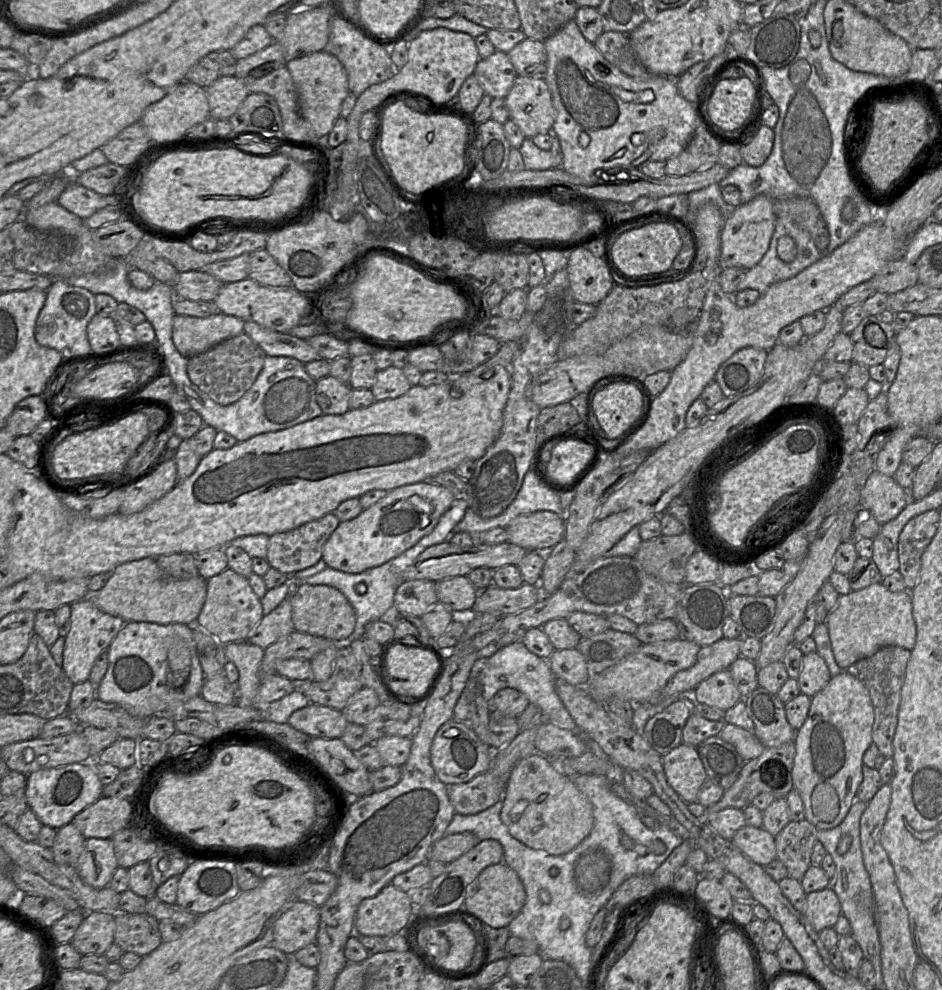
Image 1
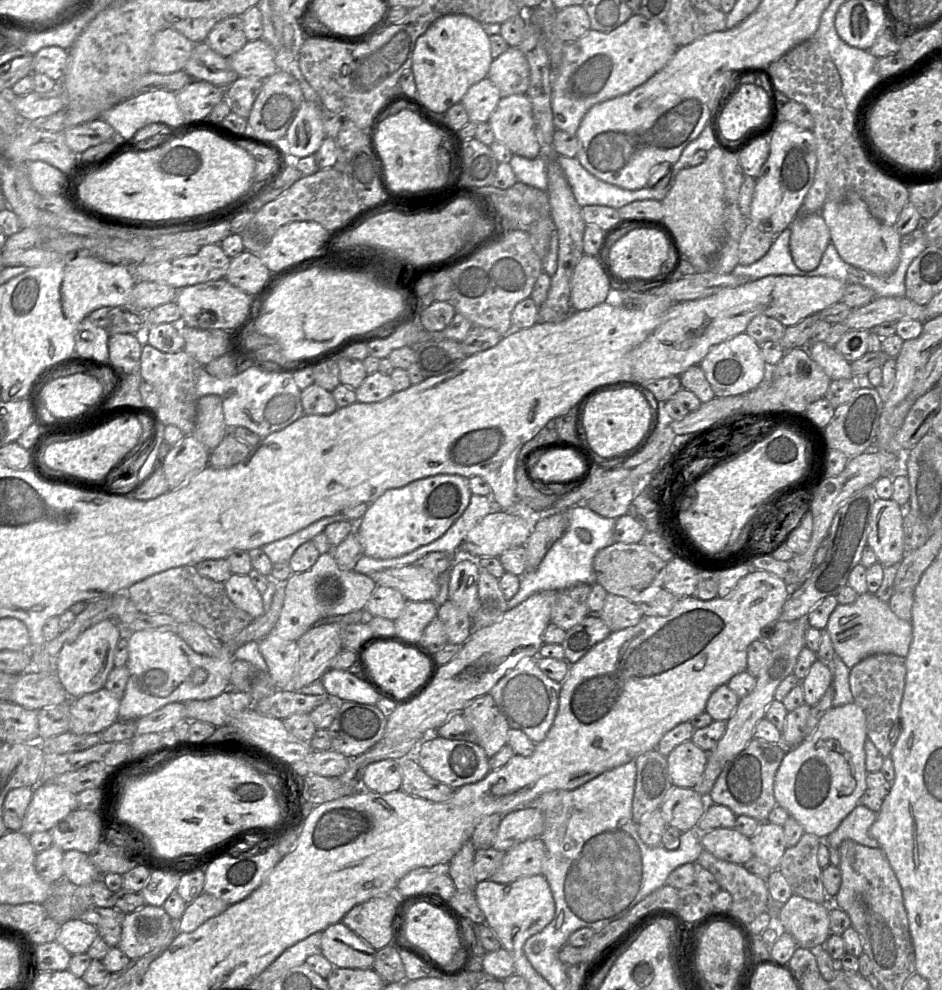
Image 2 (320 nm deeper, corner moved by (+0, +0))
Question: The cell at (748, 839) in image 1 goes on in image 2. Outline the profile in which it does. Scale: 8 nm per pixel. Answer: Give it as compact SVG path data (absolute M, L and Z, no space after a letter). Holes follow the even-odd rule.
M717 828L701 832L700 841L704 850L730 863L743 865L754 856L750 838L735 828Z

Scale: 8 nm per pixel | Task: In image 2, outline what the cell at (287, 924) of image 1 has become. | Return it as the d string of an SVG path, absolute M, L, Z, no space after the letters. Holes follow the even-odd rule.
M342 922L323 931L321 954L334 967L372 969L376 951Z

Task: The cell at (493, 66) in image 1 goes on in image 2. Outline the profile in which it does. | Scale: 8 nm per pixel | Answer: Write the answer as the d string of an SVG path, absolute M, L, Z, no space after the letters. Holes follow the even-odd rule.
M488 78L472 85L460 103L463 104L471 122L488 122L502 98L498 87Z

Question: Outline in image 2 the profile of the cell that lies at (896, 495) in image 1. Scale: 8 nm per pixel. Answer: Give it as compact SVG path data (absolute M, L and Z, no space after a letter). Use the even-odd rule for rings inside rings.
M877 498L872 506L870 531L867 538L869 545L882 566L899 564L904 556L903 517L905 509L893 499Z

